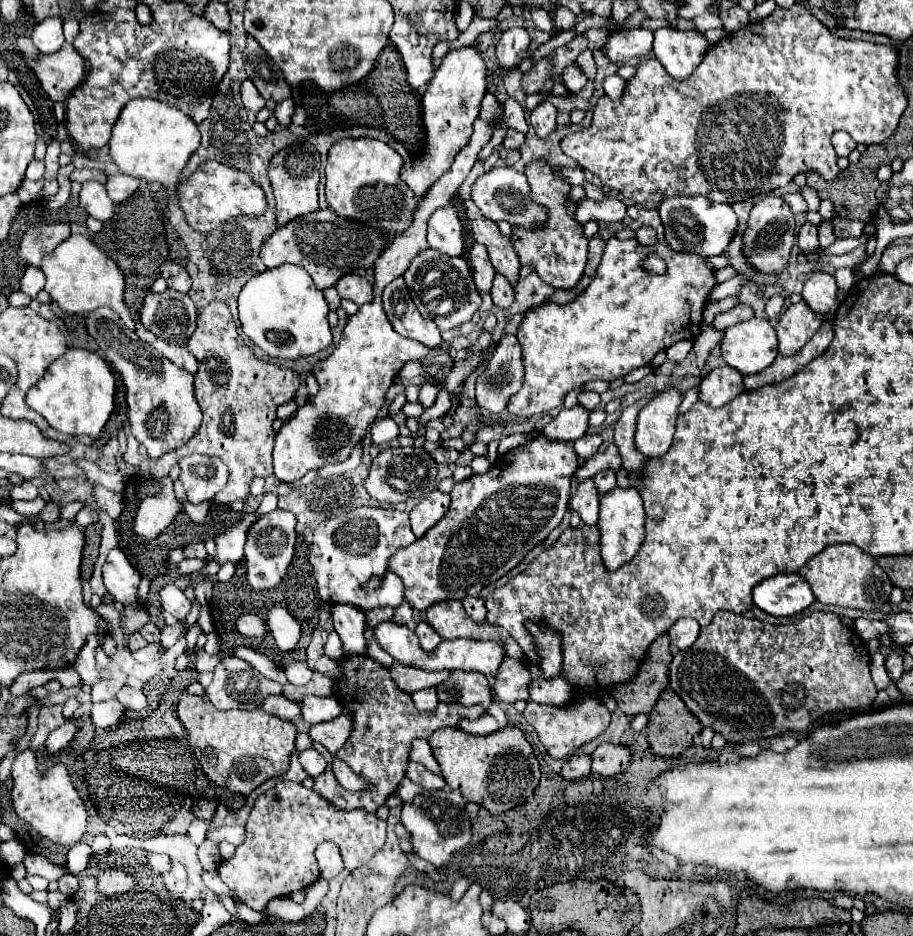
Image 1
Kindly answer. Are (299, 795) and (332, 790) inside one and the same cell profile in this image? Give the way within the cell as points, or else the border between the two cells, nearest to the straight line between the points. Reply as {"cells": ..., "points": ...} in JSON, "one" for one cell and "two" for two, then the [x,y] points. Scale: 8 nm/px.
{"cells":"two","points":[[313,788],[322,797],[325,797],[336,807],[344,811],[361,809],[365,812],[376,814]]}

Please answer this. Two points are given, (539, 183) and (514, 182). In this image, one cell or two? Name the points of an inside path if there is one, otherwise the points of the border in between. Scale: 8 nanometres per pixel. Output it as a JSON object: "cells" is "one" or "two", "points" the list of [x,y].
{"cells":"two","points":[[512,226],[535,227],[542,225],[547,219],[547,211],[537,206],[531,200],[530,186],[523,172]]}

